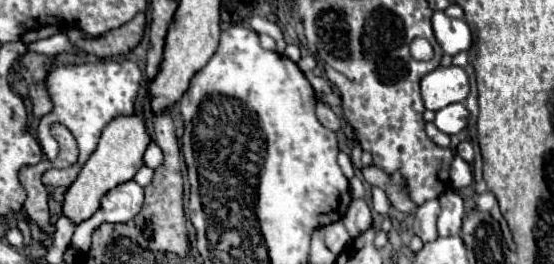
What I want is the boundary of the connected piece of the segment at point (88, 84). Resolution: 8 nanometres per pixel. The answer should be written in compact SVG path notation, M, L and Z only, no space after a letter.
M101 61L101 63L85 63L85 65L59 65L47 75L47 91L53 101L53 111L41 117L39 123L39 139L42 148L49 148L51 137L51 125L61 123L65 125L79 147L79 161L69 169L49 169L43 175L45 185L63 185L69 187L75 177L79 175L85 161L91 157L99 143L99 135L103 127L119 117L119 115L131 115L135 111L135 99L141 85L141 71L133 61Z

